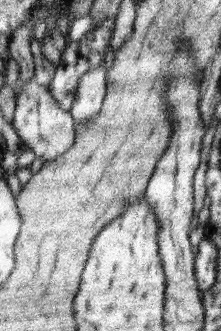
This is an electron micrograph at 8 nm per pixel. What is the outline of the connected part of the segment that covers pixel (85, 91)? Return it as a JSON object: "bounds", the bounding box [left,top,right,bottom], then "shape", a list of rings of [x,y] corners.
{"bounds":[71,65,107,124],"shape":[[[106,65],[92,68],[79,78],[71,116],[75,124],[92,120],[102,109],[107,89]]]}

